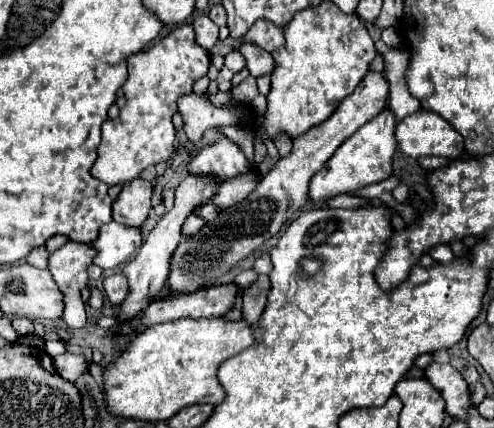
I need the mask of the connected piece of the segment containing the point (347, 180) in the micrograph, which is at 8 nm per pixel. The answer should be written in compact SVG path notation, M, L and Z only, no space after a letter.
M383 110L377 118L361 126L353 136L349 136L335 154L327 160L325 168L321 168L309 182L309 198L313 202L327 202L337 194L353 194L369 184L377 184L387 180L393 174L393 154L397 150L395 140L395 116L391 110Z

